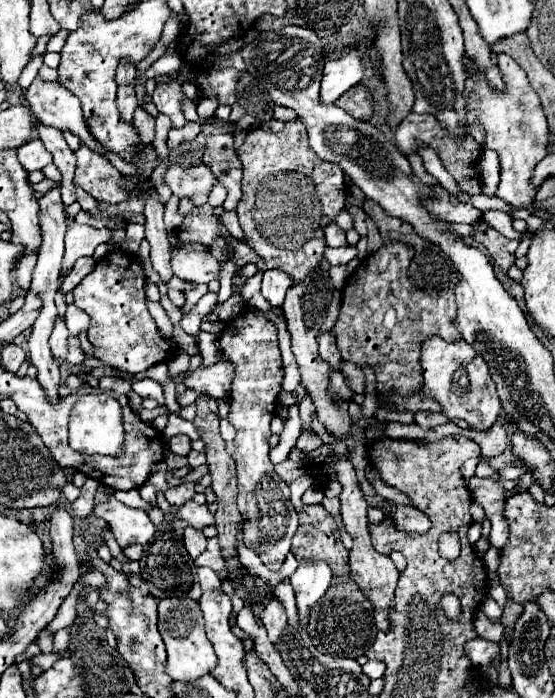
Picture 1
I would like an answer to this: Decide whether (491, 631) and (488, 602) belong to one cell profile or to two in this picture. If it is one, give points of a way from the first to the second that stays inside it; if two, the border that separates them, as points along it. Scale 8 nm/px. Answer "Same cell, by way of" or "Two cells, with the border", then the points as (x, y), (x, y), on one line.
Two cells, with the border (478, 608), (481, 608), (481, 611), (491, 621), (497, 622), (501, 620)

